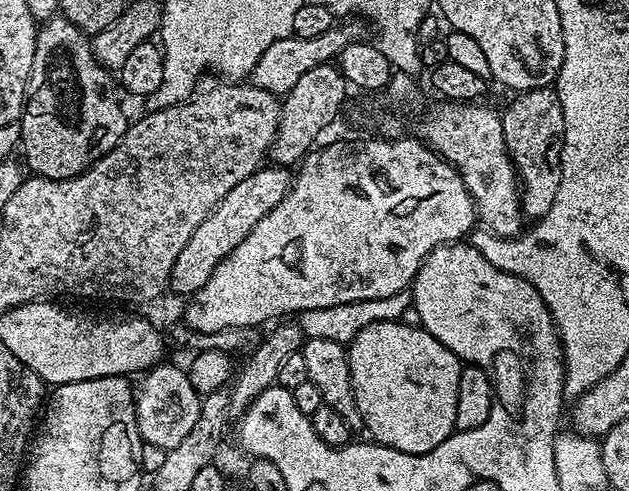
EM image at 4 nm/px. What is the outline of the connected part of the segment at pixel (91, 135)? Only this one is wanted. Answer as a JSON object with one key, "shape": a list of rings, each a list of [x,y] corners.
{"shape":[[[63,16],[43,23],[36,32],[36,51],[28,77],[24,114],[20,117],[19,145],[22,150],[24,146],[23,161],[27,169],[42,178],[73,178],[83,174],[102,156],[109,154],[120,143],[130,125],[130,118],[124,115],[116,90],[118,91],[118,86],[113,75],[94,56],[89,35]]]}

